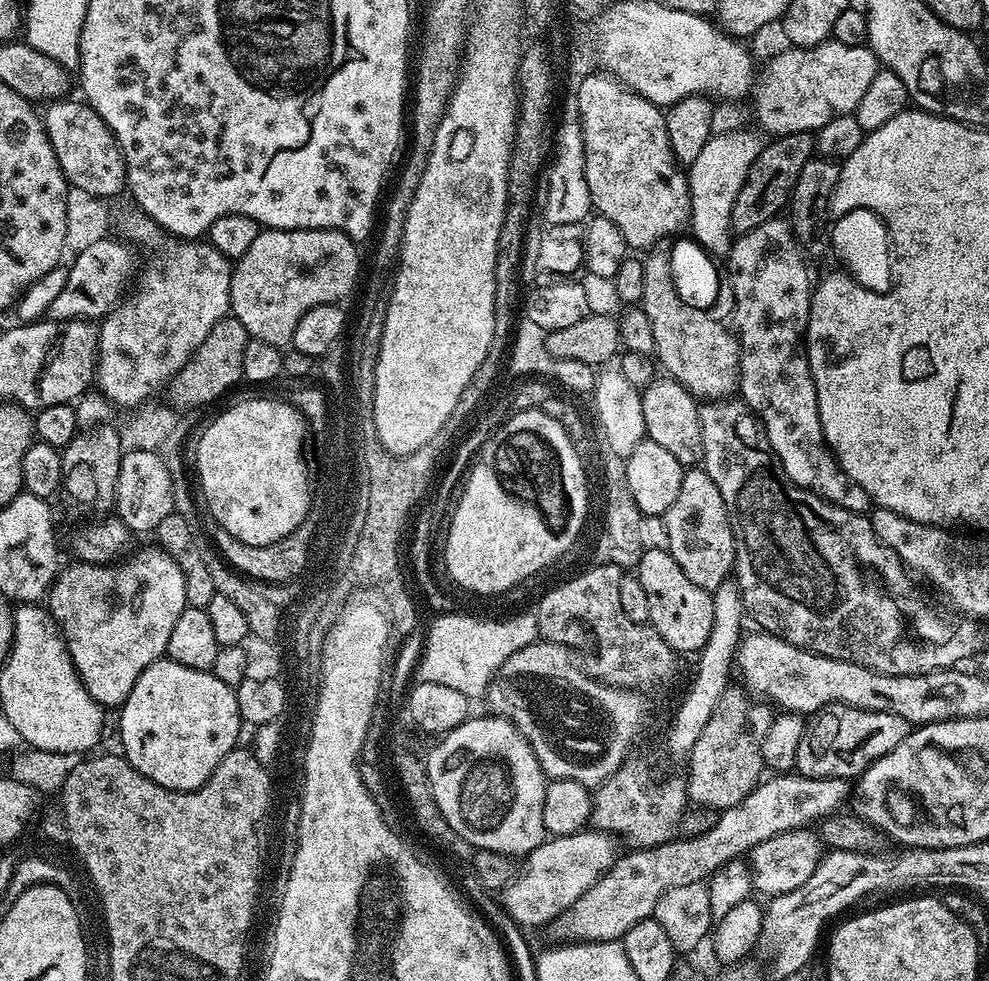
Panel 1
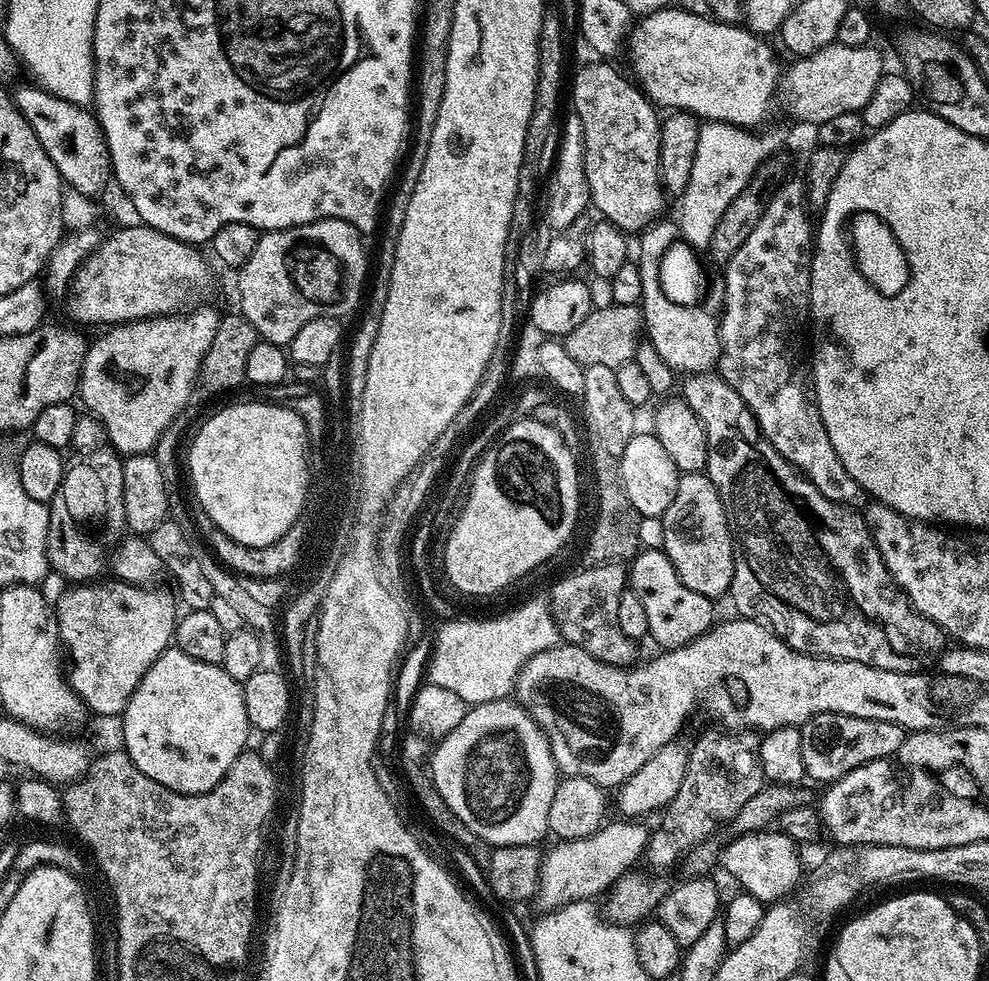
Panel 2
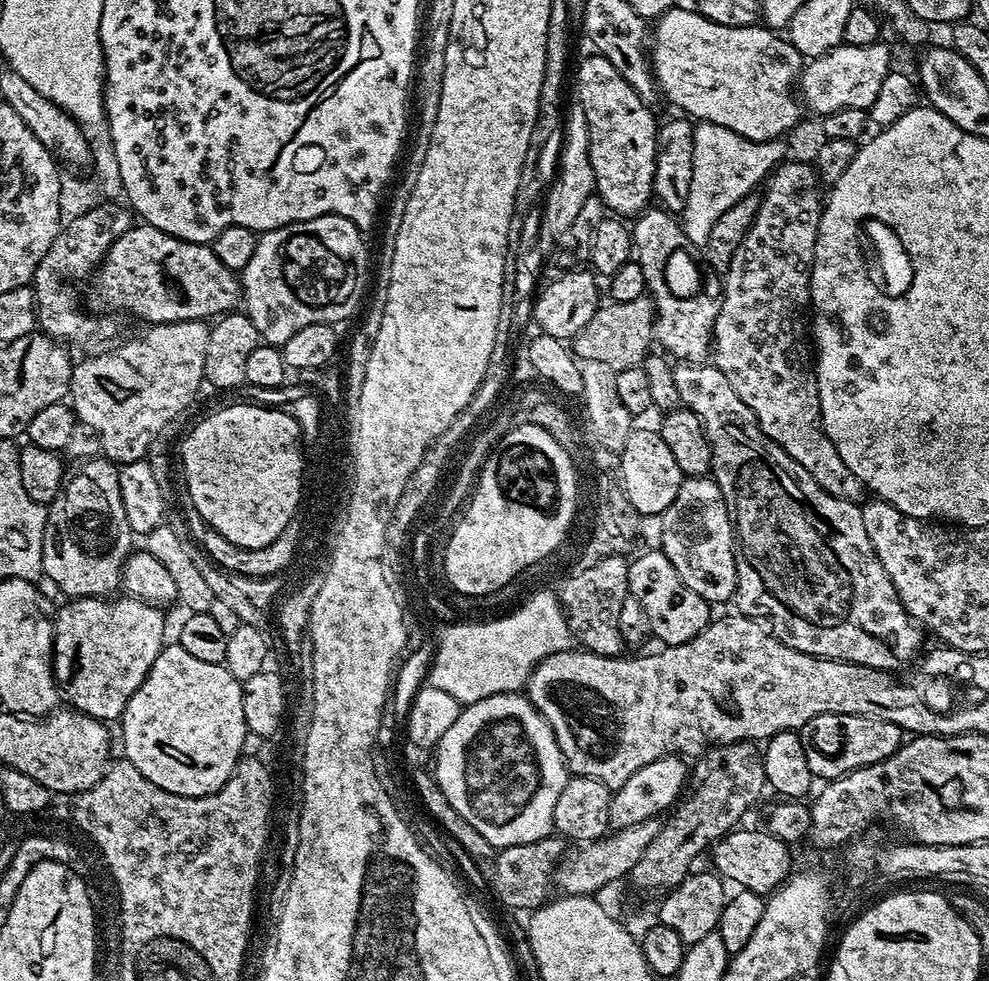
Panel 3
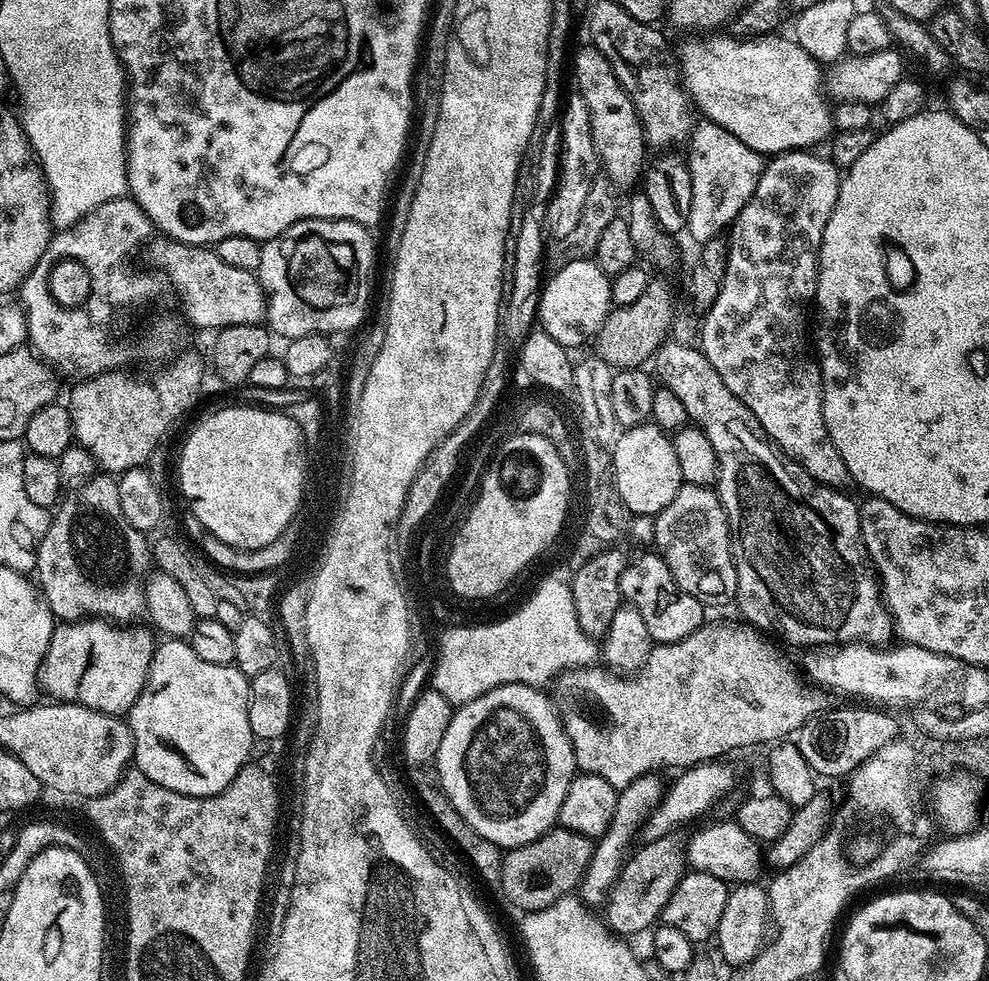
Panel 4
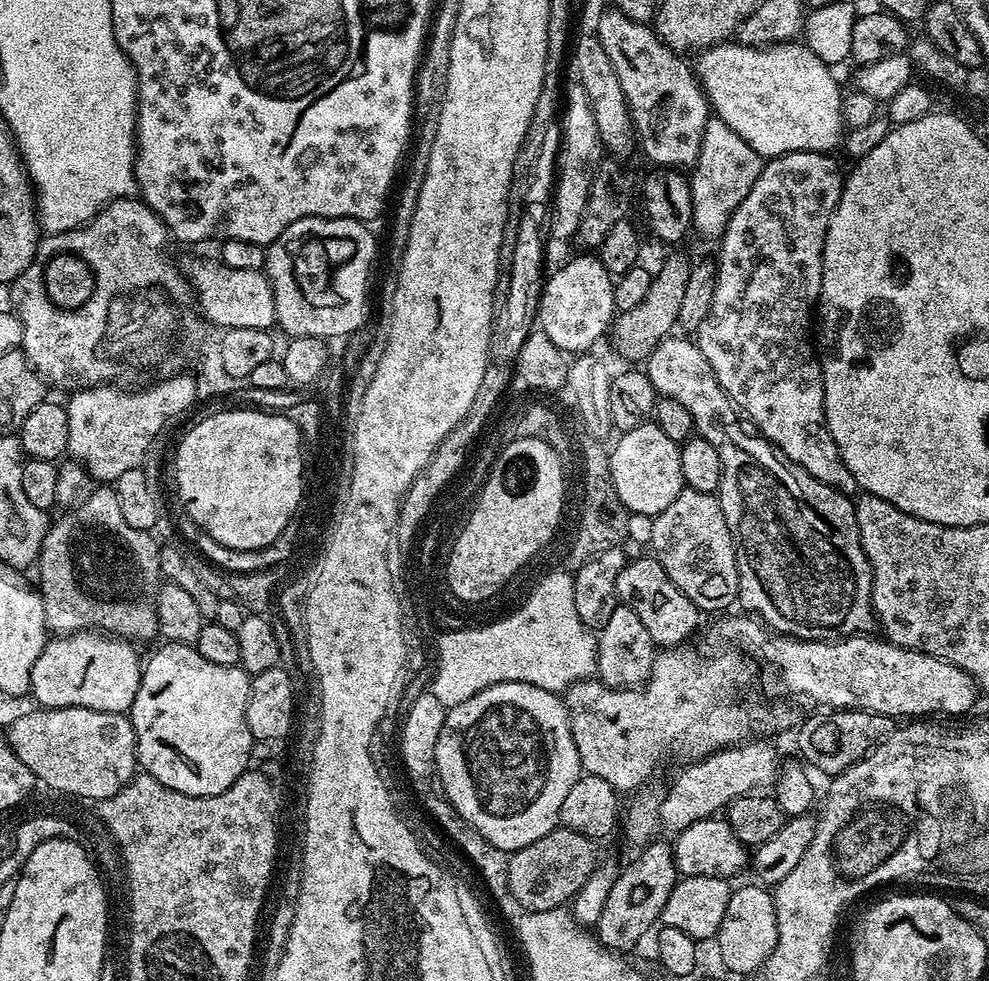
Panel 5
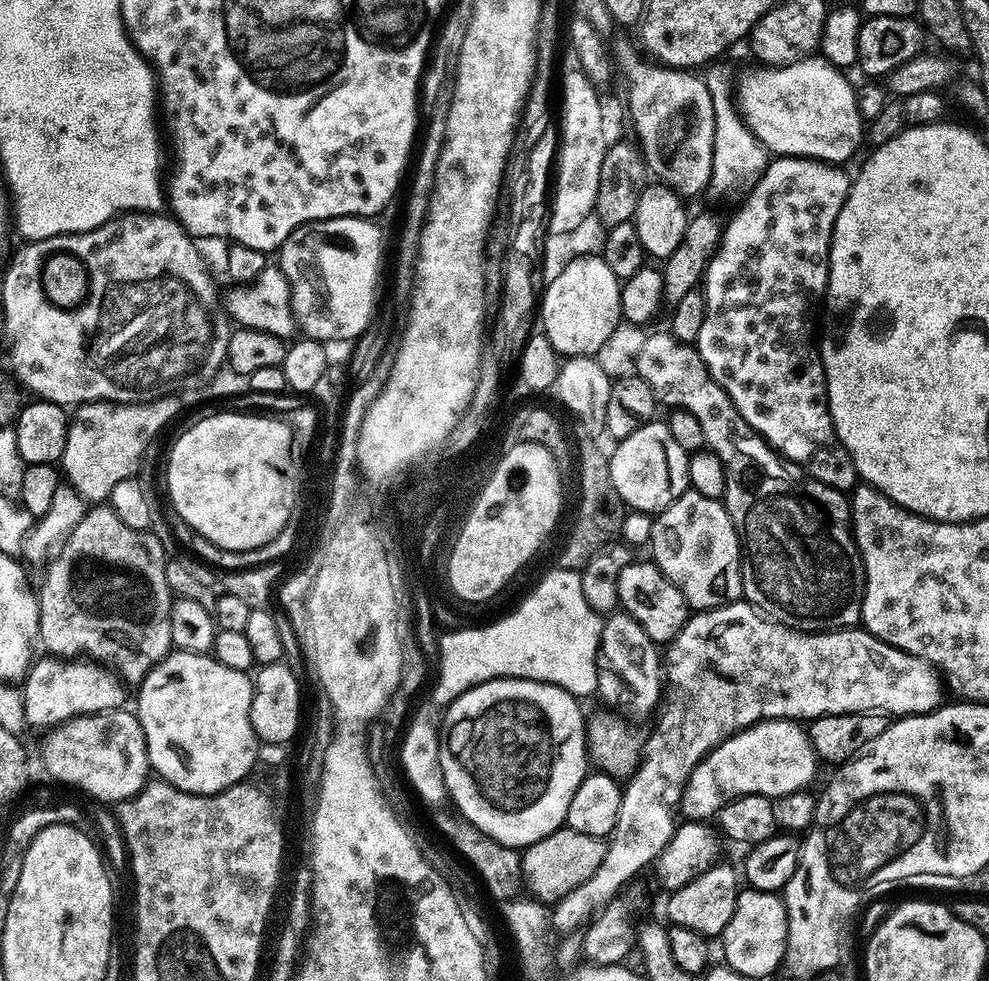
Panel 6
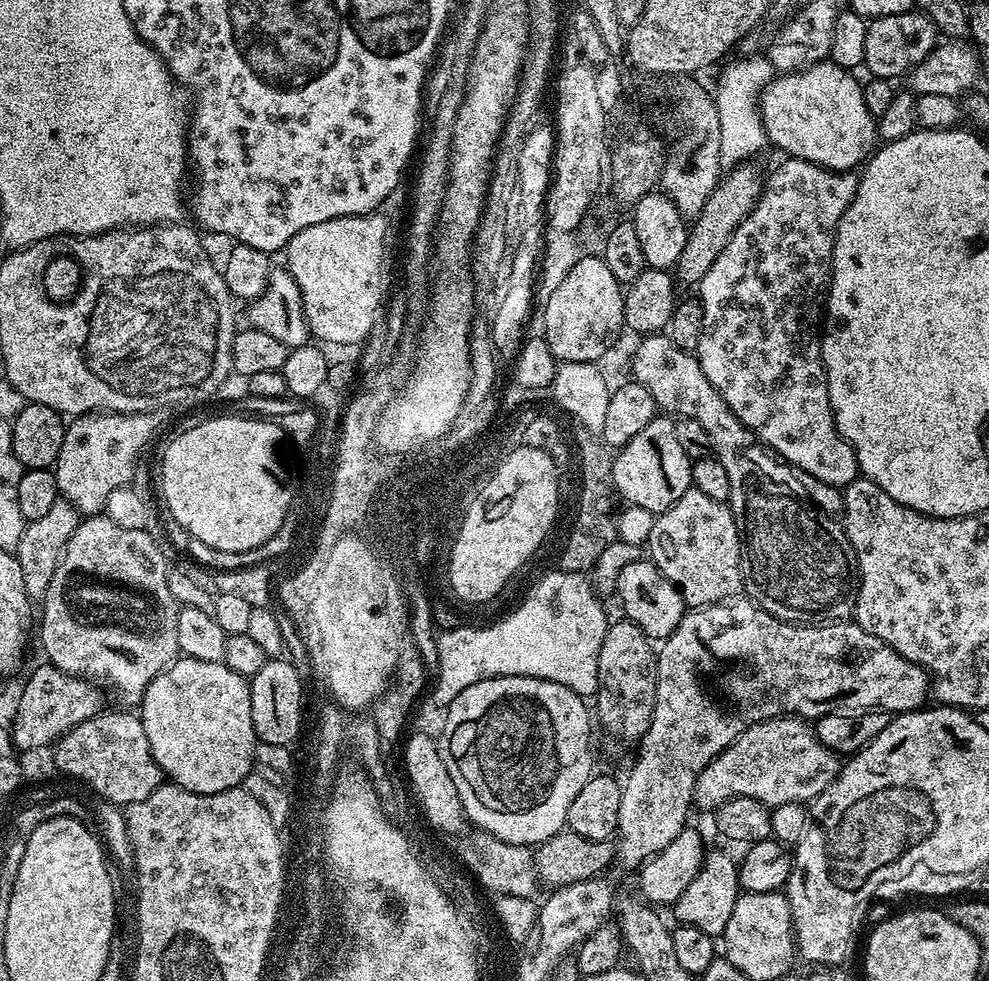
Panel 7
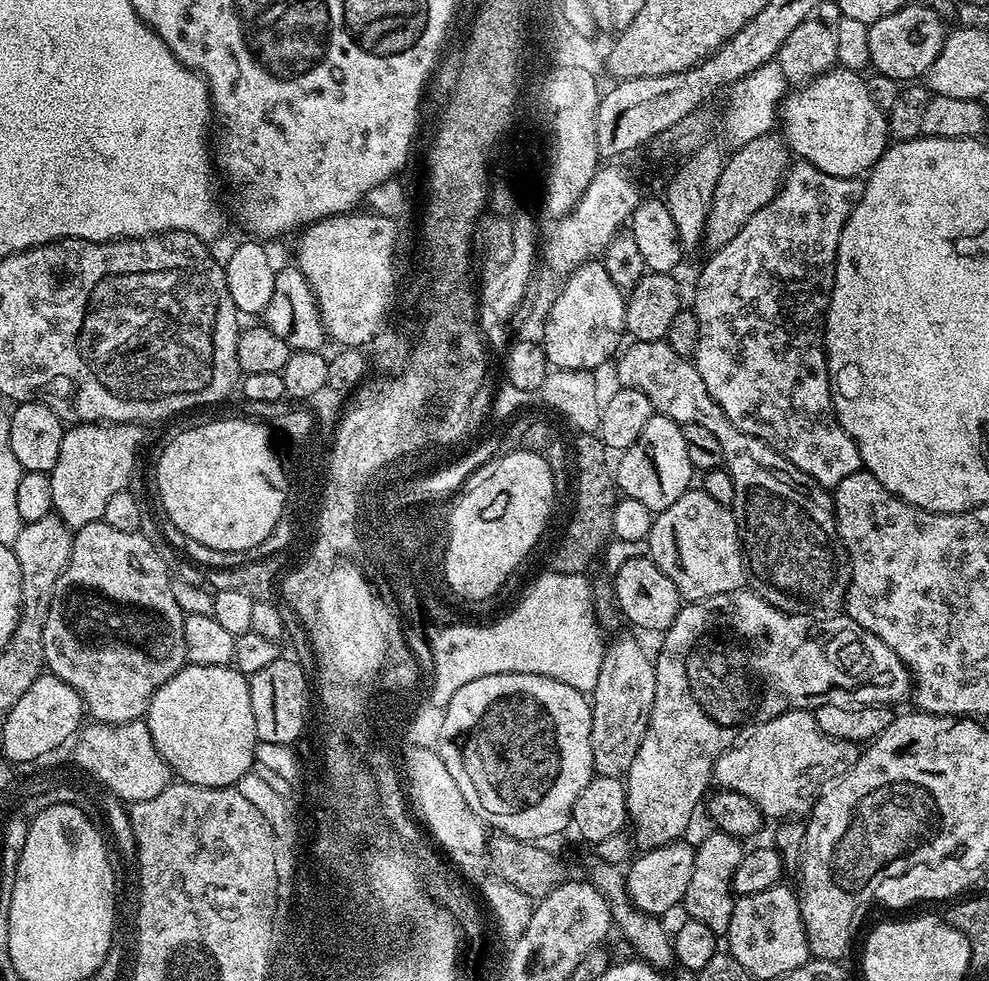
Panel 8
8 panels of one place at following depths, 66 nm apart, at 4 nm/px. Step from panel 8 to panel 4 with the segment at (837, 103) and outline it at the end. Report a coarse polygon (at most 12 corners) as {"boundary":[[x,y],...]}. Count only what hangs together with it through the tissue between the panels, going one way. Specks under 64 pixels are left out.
{"boundary":[[795,39],[686,41],[701,117],[761,154],[833,135]]}

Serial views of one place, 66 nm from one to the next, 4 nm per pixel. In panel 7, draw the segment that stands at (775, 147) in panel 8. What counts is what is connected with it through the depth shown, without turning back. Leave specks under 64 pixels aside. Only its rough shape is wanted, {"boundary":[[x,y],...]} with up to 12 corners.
{"boundary":[[752,162],[721,178],[674,269],[699,285],[764,190]]}

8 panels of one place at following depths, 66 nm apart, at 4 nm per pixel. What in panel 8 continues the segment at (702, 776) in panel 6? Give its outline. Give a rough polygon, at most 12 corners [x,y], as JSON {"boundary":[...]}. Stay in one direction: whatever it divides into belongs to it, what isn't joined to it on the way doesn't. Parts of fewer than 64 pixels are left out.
{"boundary":[[811,711],[756,725],[712,768],[765,817],[811,813],[861,749]]}

